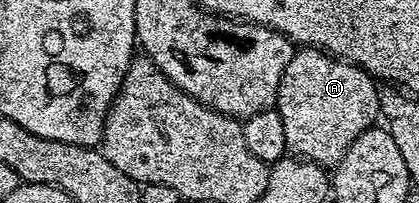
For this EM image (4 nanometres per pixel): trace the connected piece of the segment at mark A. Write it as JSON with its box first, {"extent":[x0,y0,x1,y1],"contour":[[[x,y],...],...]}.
{"extent":[274,47,380,166],"contour":[[[301,47],[292,55],[290,66],[286,66],[282,74],[274,105],[274,110],[282,118],[282,126],[286,126],[288,152],[301,160],[311,160],[313,164],[334,166],[342,154],[350,150],[350,142],[354,142],[358,134],[377,123],[380,116],[380,93],[377,81],[364,68],[359,68],[349,60],[330,56],[319,48]]]}

